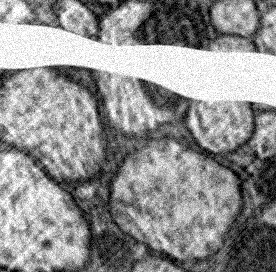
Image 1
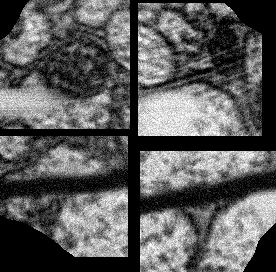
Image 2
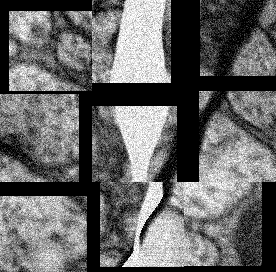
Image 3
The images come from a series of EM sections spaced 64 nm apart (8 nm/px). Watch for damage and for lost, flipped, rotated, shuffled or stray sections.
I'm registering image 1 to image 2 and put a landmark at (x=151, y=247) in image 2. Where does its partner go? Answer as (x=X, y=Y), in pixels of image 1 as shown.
(x=49, y=229)

